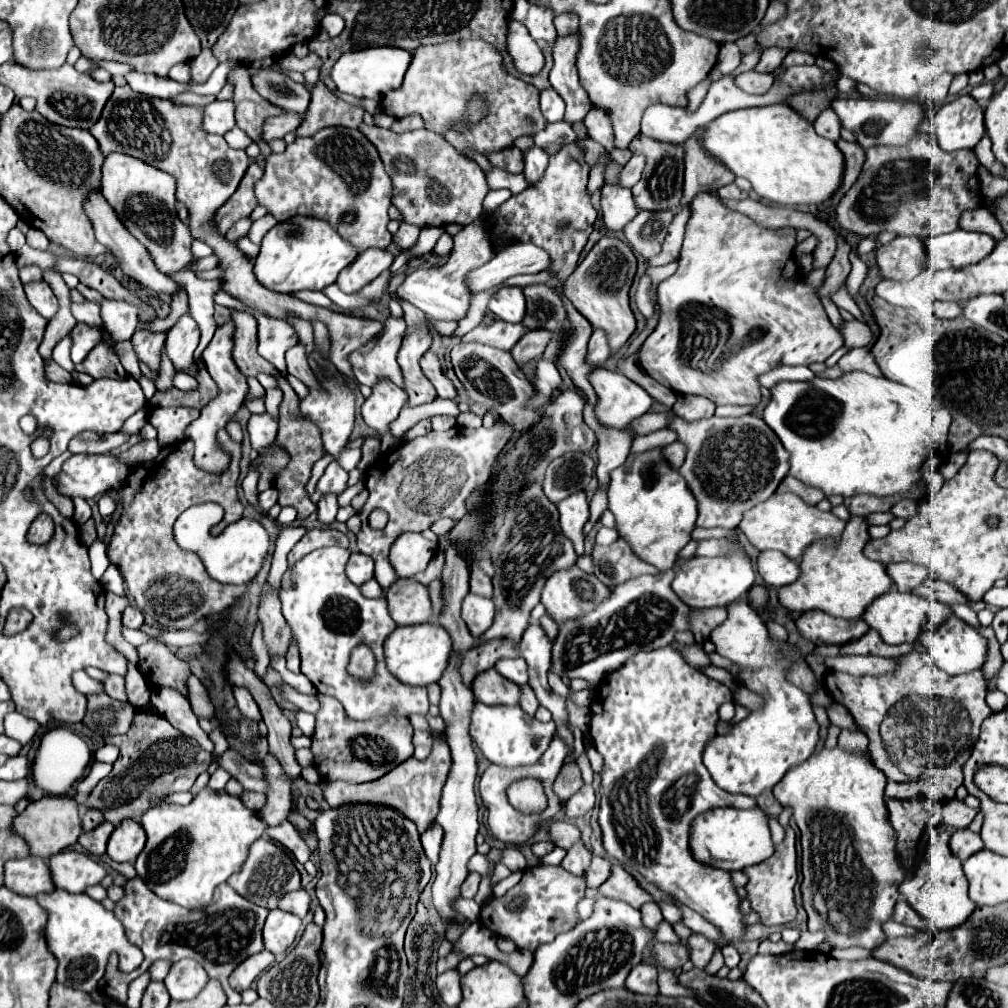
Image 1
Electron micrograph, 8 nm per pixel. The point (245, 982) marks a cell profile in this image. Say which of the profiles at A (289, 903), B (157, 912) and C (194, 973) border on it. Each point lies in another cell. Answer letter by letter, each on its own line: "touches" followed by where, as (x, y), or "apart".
A: apart
B: touches (235, 968)
C: apart

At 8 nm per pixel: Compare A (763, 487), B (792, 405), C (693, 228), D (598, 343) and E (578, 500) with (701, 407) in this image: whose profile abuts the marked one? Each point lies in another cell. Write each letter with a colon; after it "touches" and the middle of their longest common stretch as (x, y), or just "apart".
A: touches (691, 420)
B: apart
C: touches (700, 396)
D: apart
E: apart

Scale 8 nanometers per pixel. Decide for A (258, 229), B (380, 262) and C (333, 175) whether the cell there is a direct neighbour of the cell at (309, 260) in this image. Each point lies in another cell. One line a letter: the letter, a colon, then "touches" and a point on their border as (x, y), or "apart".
A: touches (267, 232)
B: touches (344, 267)
C: touches (328, 224)

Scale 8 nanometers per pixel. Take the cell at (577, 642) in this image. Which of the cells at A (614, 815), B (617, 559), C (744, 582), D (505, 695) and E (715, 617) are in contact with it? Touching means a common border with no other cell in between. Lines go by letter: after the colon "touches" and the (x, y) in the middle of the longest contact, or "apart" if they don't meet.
A: touches (616, 669)
B: touches (634, 577)
C: touches (674, 591)
D: apart
E: touches (688, 625)

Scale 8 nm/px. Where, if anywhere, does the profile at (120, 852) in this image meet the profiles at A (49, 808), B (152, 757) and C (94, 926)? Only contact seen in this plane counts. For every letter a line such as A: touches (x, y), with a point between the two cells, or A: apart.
A: apart
B: touches (128, 817)
C: apart

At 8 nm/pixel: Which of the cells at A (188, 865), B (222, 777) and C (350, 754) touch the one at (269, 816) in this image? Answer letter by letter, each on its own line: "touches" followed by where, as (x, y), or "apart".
A: touches (262, 819)
B: apart
C: apart

